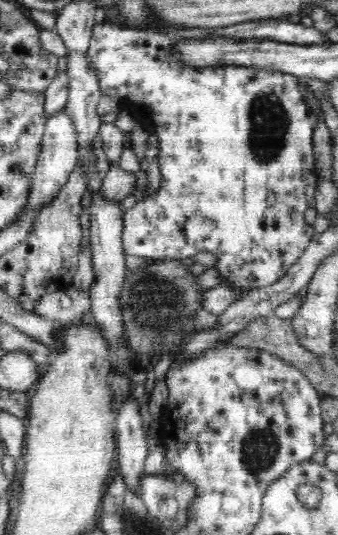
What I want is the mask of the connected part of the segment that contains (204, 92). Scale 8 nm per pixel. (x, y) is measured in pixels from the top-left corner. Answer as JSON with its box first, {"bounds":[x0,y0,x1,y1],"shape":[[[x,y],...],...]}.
{"bounds":[87,22,318,294],"shape":[[[97,22],[92,30],[90,46],[87,54],[97,70],[101,94],[119,98],[122,108],[135,106],[136,122],[141,128],[159,138],[158,164],[161,172],[160,187],[155,194],[146,198],[138,198],[137,203],[123,214],[124,226],[122,233],[122,246],[125,254],[142,257],[147,260],[155,259],[182,259],[198,252],[212,252],[216,255],[216,270],[219,270],[222,283],[243,289],[243,294],[266,285],[278,283],[288,274],[290,267],[302,256],[308,243],[316,234],[314,227],[308,225],[304,219],[304,212],[315,206],[316,186],[318,178],[314,174],[313,132],[318,122],[318,113],[310,109],[303,89],[305,86],[297,76],[278,72],[268,68],[252,68],[251,66],[238,66],[237,64],[218,64],[210,68],[188,68],[183,66],[179,54],[173,48],[174,38],[168,34],[152,32],[152,30],[134,30],[122,28],[114,24]]]}

